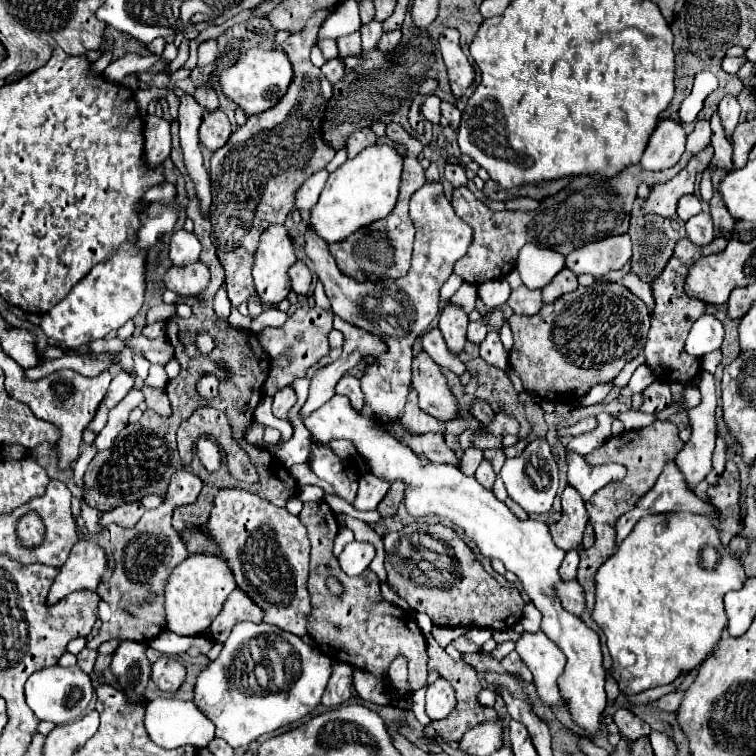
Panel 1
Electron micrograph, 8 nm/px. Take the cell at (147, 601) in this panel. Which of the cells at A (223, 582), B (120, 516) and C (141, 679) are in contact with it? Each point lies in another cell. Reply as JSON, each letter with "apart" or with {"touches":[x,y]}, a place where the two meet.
{"A":{"touches":[165,589]},"B":{"touches":[124,526]},"C":{"touches":[134,640]}}

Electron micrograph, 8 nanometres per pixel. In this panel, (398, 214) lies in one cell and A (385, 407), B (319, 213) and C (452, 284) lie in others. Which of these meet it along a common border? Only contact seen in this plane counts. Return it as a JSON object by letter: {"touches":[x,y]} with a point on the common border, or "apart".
{"A":{"touches":[368,280]},"B":{"touches":[384,216]},"C":"apart"}

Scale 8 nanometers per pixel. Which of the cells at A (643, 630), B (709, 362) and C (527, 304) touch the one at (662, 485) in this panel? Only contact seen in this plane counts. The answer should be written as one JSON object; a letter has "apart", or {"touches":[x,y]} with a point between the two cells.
{"A":{"touches":[662,512]},"B":"apart","C":"apart"}

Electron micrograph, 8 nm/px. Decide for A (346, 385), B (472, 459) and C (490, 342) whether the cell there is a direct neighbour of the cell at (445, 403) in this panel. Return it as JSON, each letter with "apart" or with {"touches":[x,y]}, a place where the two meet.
{"A":"apart","B":"apart","C":"apart"}

